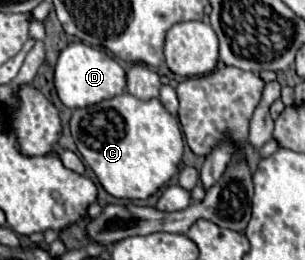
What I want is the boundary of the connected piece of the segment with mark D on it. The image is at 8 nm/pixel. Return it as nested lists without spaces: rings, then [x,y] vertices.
[[[70,43],[58,57],[54,71],[54,85],[60,101],[66,107],[80,109],[122,95],[126,91],[126,71],[108,53],[98,51],[86,43]]]

